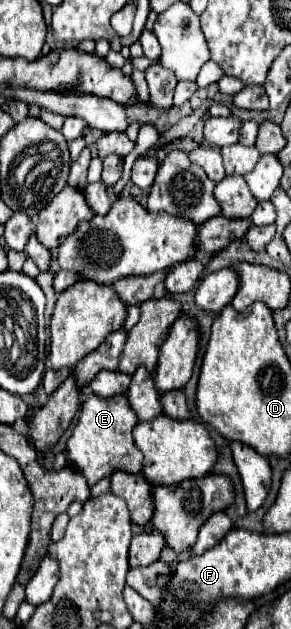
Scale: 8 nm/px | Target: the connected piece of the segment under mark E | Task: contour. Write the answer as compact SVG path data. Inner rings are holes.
M90 395L82 409L78 423L66 441L66 457L72 469L82 469L82 477L92 487L100 479L110 477L114 471L126 473L140 473L142 469L142 453L134 447L132 429L138 423L136 413L130 409L126 395L118 395L112 399L100 399Z

